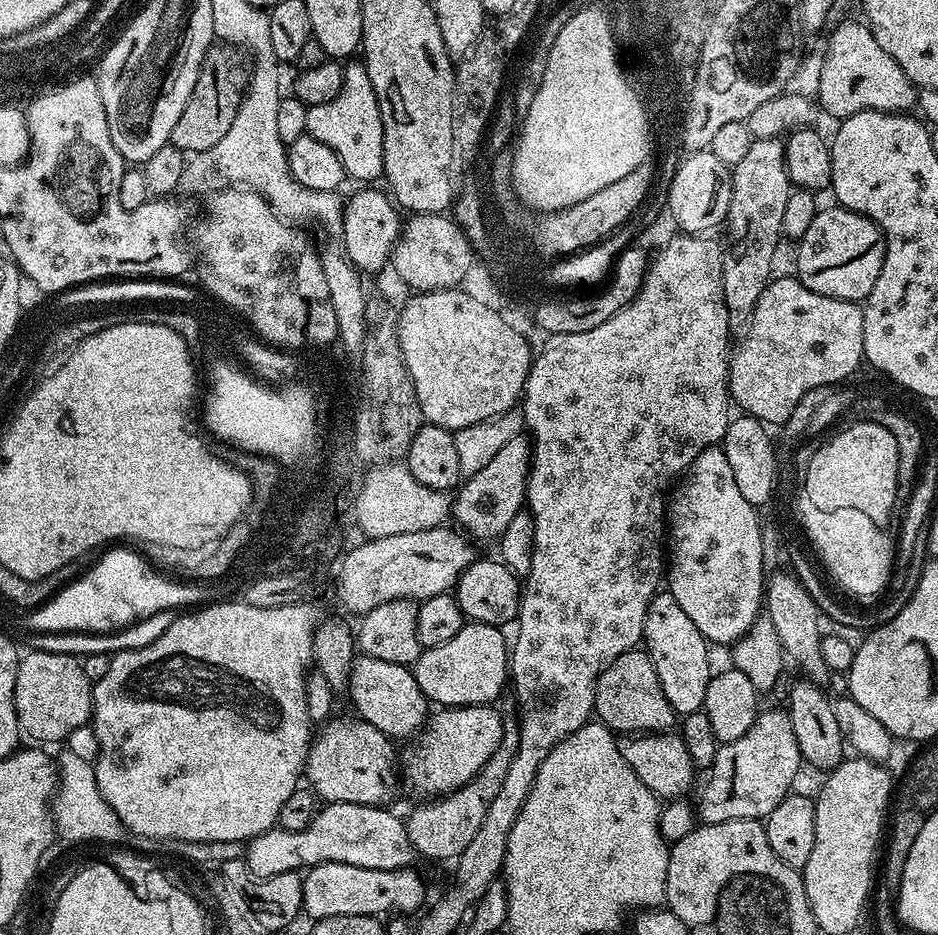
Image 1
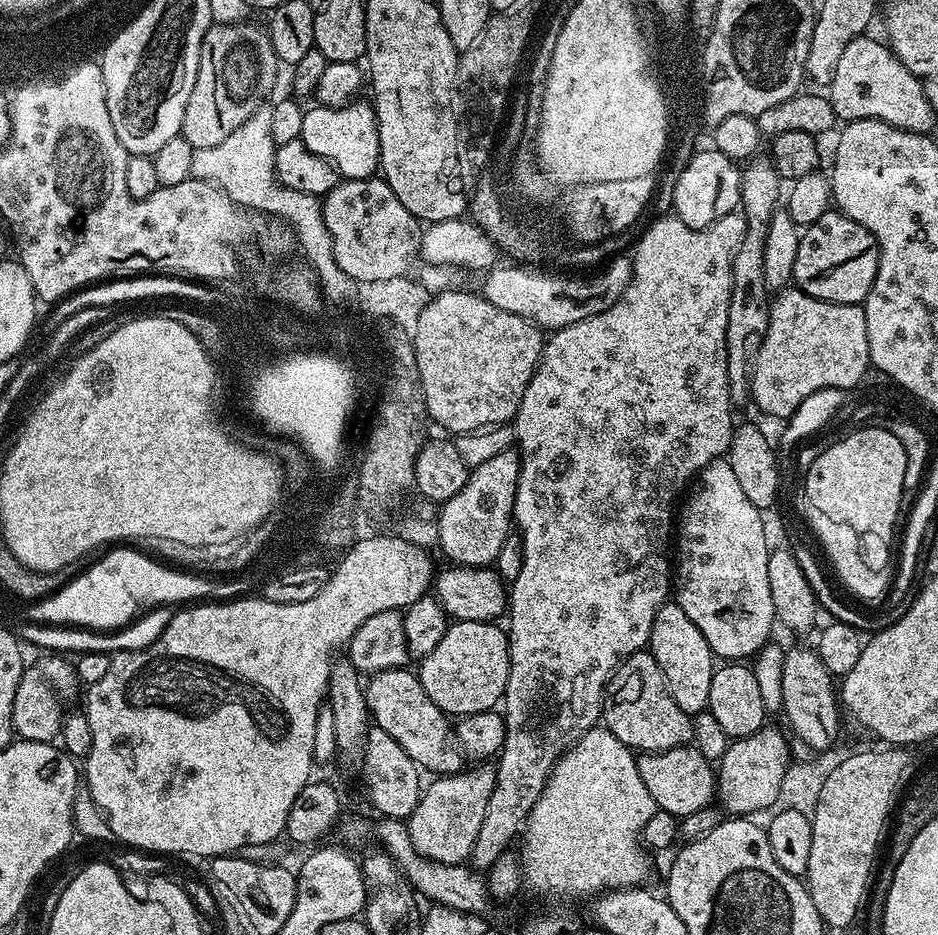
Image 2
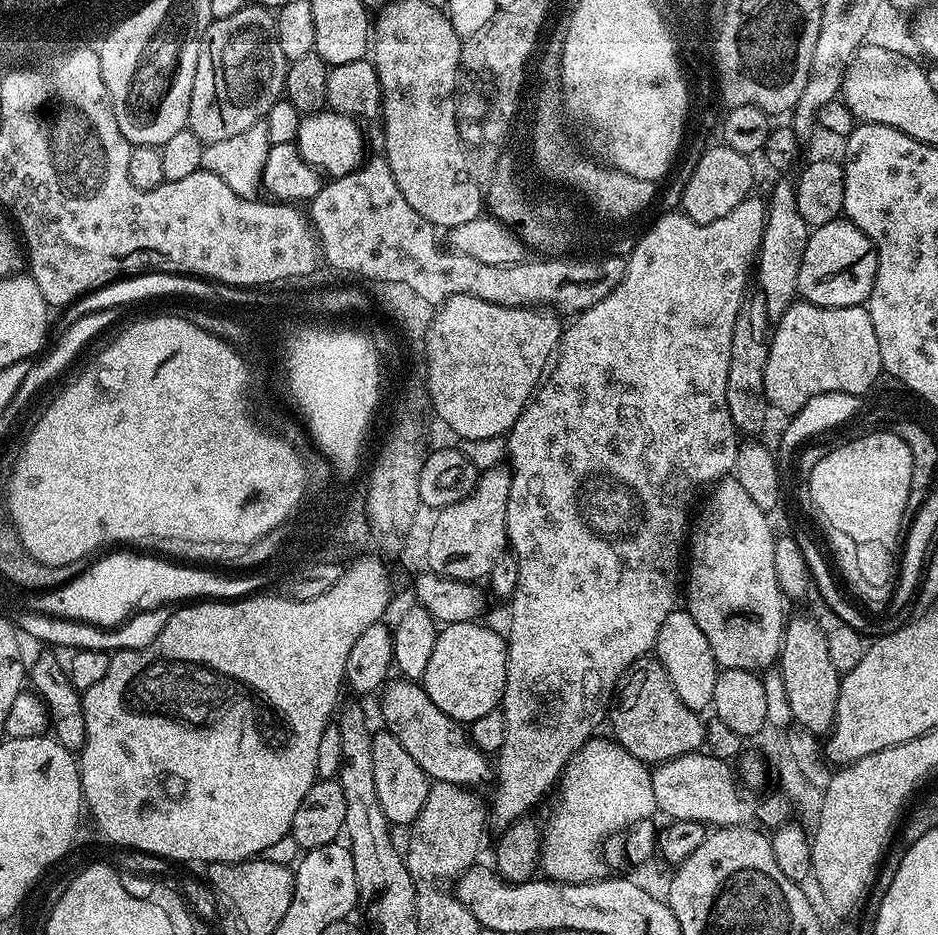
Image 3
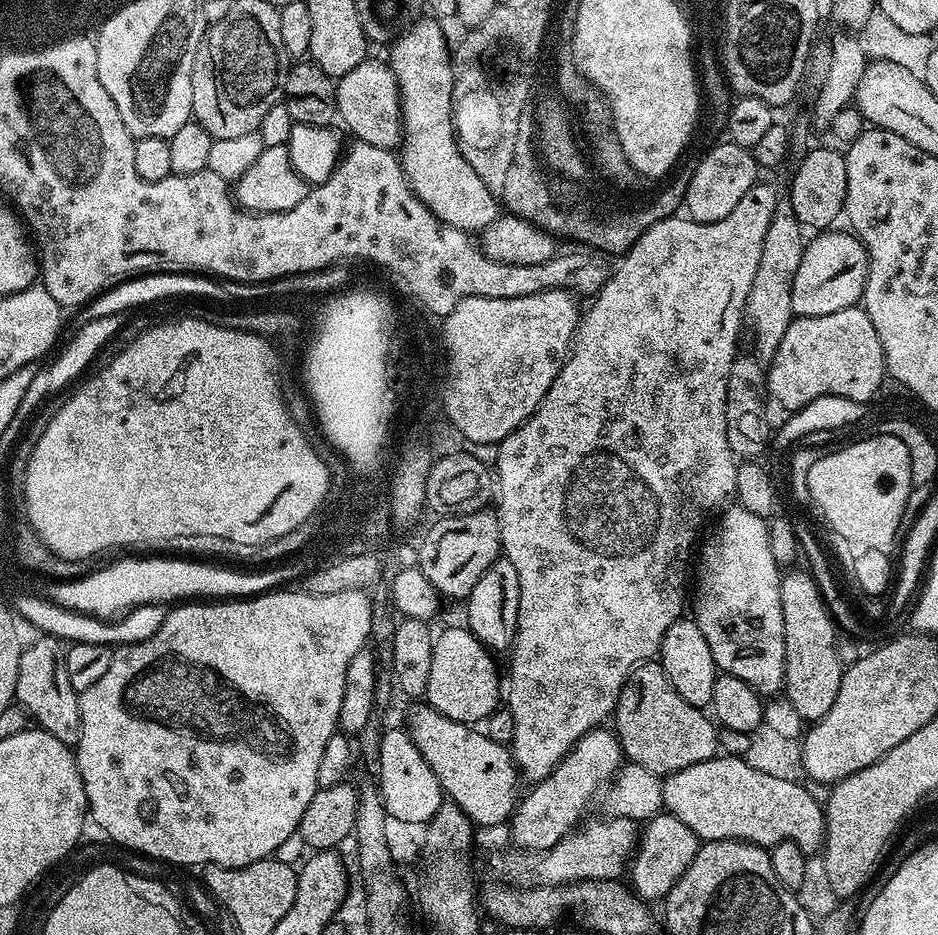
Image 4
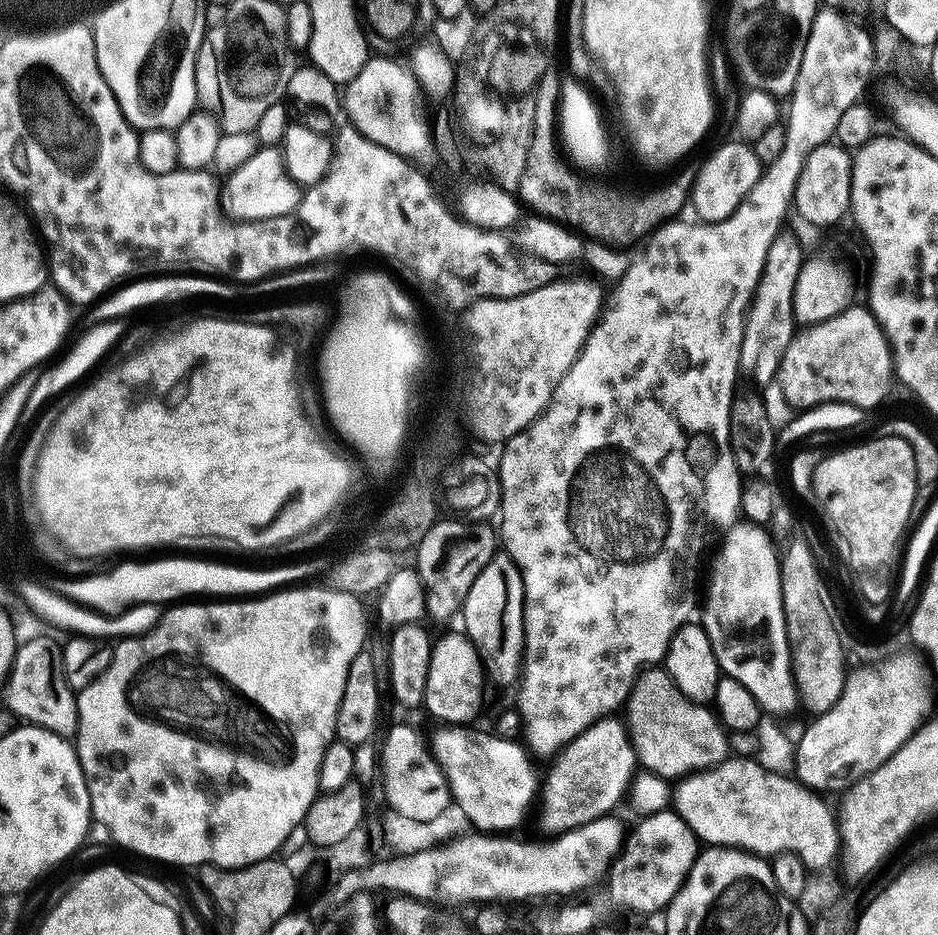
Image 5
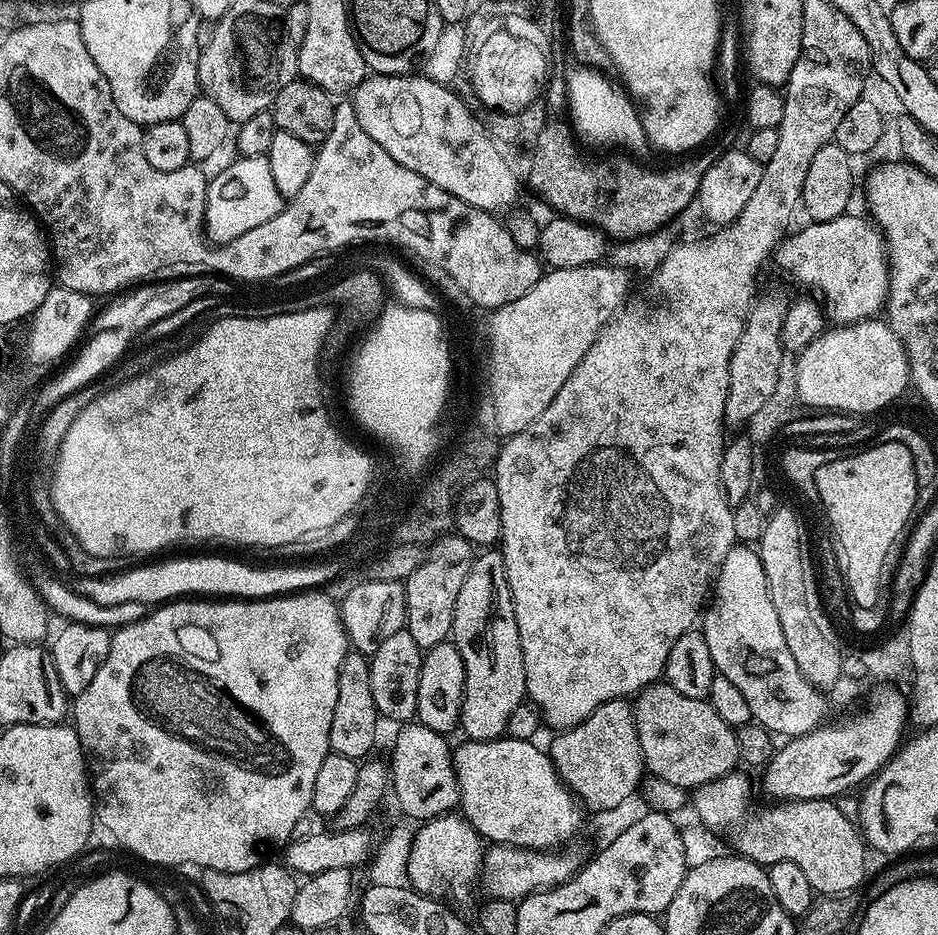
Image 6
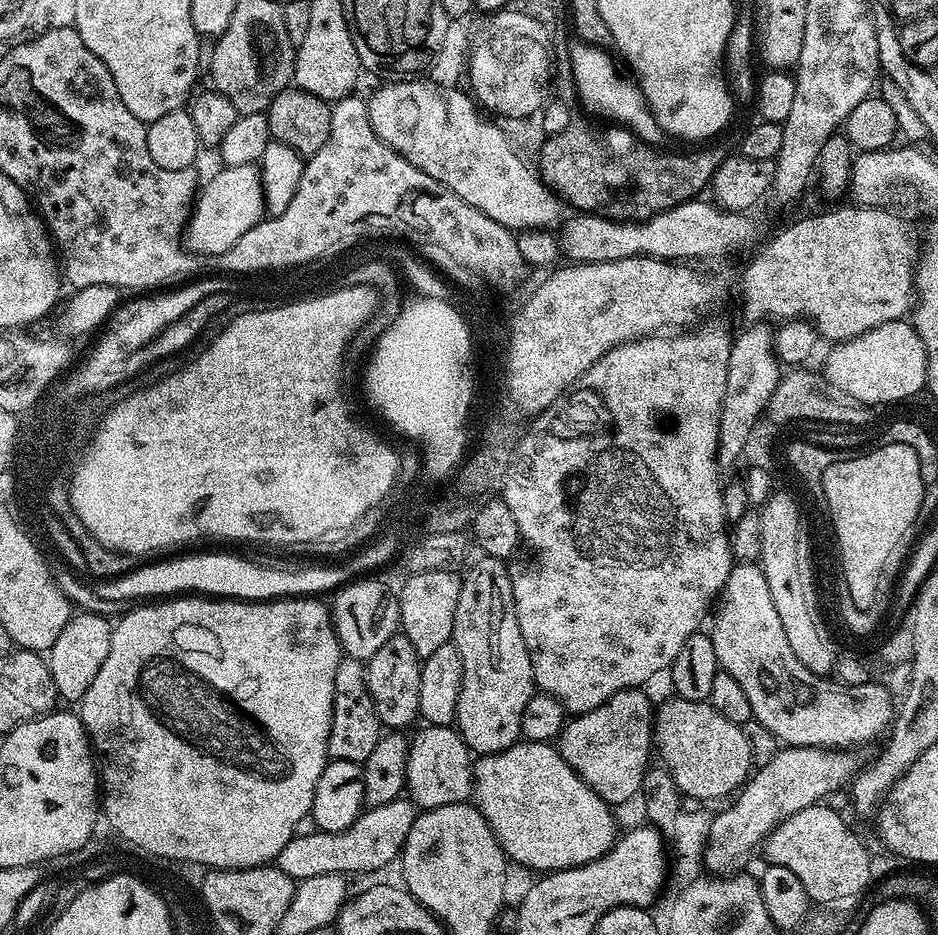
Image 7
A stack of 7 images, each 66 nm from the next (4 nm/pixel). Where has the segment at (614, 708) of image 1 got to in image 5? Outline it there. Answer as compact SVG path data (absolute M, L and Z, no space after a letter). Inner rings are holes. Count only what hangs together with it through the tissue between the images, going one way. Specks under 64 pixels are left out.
M653 666L645 668L628 695L628 703L622 709L622 719L628 730L628 737L636 751L639 767L645 772L653 772L672 782L677 778L691 776L693 772L702 772L706 768L713 768L716 764L728 759L729 733L720 723L715 711L711 707L695 704L670 678L670 674L663 667Z

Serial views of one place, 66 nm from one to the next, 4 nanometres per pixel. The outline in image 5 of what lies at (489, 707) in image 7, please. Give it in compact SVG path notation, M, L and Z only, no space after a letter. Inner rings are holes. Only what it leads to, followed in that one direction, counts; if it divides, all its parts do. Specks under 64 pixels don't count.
M506 554L499 555L493 555L486 566L482 566L458 616L464 619L463 635L472 643L483 675L496 684L515 685L520 679L524 658L524 587L516 563Z

